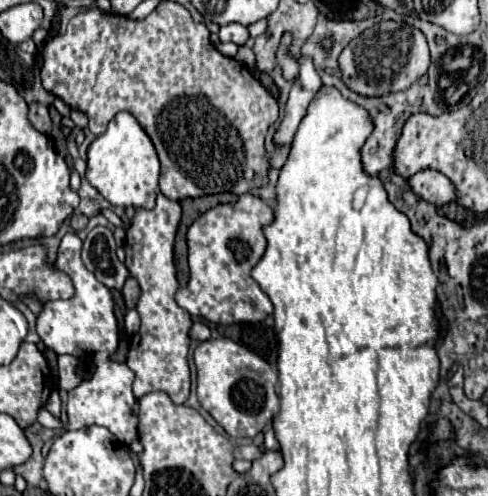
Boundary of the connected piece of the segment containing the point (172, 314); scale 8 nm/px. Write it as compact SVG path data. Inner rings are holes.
M157 191L155 207L149 211L137 209L131 219L131 227L127 229L125 265L141 285L141 297L137 303L141 329L135 335L127 355L127 367L135 373L133 393L137 399L153 391L165 391L175 403L185 403L185 399L189 397L191 379L187 351L191 317L185 309L175 305L175 293L179 289L179 283L173 265L173 243L179 221L181 221L179 201L171 201L163 197L161 191Z

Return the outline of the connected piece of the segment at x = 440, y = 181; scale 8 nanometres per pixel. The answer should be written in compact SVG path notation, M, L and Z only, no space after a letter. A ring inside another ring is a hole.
M425 169L423 173L415 173L415 177L409 177L409 181L415 193L419 193L425 201L431 201L433 205L441 207L457 199L455 185L439 171Z

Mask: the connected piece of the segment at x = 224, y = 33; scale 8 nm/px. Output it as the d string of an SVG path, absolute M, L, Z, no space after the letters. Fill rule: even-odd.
M229 23L229 25L223 25L219 29L219 39L223 43L225 41L233 41L237 45L243 45L249 39L249 33L247 33L245 25L241 25L241 23Z

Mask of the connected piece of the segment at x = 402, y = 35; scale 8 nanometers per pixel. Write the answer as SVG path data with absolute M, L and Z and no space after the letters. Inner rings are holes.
M385 21L355 37L339 55L339 69L343 81L357 93L367 97L381 97L395 91L409 89L419 77L427 73L429 47L425 35L409 23Z

